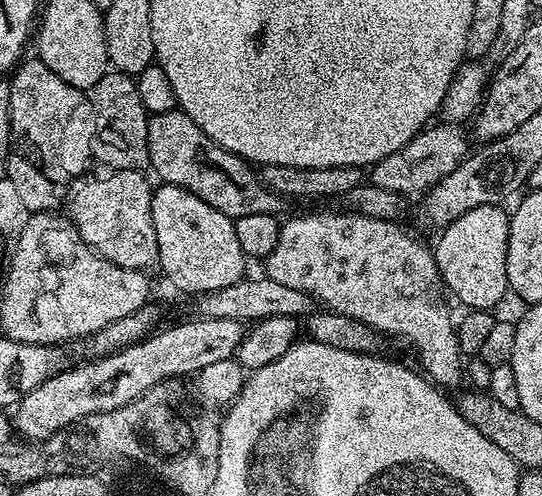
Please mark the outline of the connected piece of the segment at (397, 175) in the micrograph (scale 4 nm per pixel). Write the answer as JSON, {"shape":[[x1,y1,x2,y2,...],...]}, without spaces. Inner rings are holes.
{"shape":[[459,124,428,125,405,148,393,152,393,156,385,156,385,160,376,162,369,170,370,185,385,188,385,192,393,192,410,196,422,196,432,190,449,172,453,172,469,153,467,138,463,135,464,127]]}

